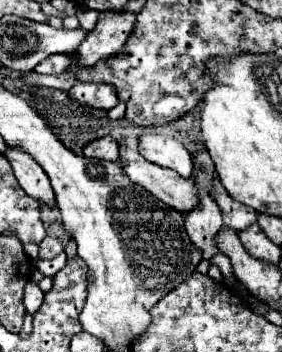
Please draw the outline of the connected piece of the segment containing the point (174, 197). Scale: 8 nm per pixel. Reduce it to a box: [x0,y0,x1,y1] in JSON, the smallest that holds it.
[119,136,197,212]

